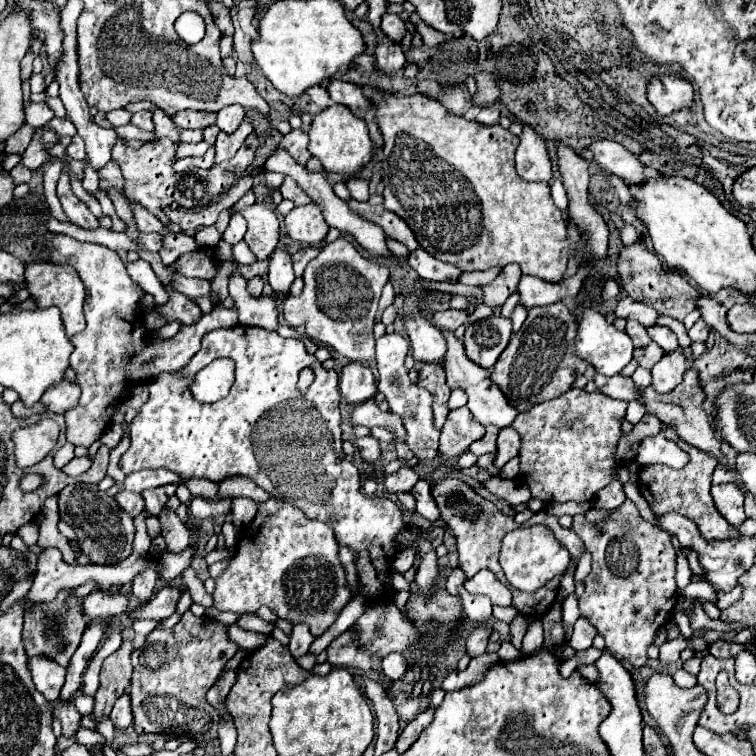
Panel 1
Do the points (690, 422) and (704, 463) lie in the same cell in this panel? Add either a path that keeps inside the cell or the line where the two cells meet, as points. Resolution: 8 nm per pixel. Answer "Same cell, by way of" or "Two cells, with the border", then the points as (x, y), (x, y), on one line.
Two cells, with the border (664, 427), (676, 427), (679, 435), (688, 444), (692, 443), (692, 446), (714, 455), (718, 459), (719, 465)

